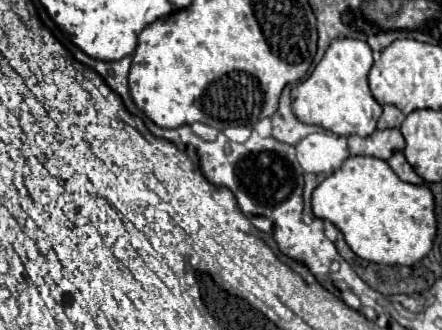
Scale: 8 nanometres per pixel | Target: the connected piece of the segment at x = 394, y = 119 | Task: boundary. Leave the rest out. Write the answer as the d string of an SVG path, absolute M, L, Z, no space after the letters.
M384 106L384 112L378 120L378 130L386 130L386 128L400 128L400 124L404 122L404 114L396 108L396 106Z

